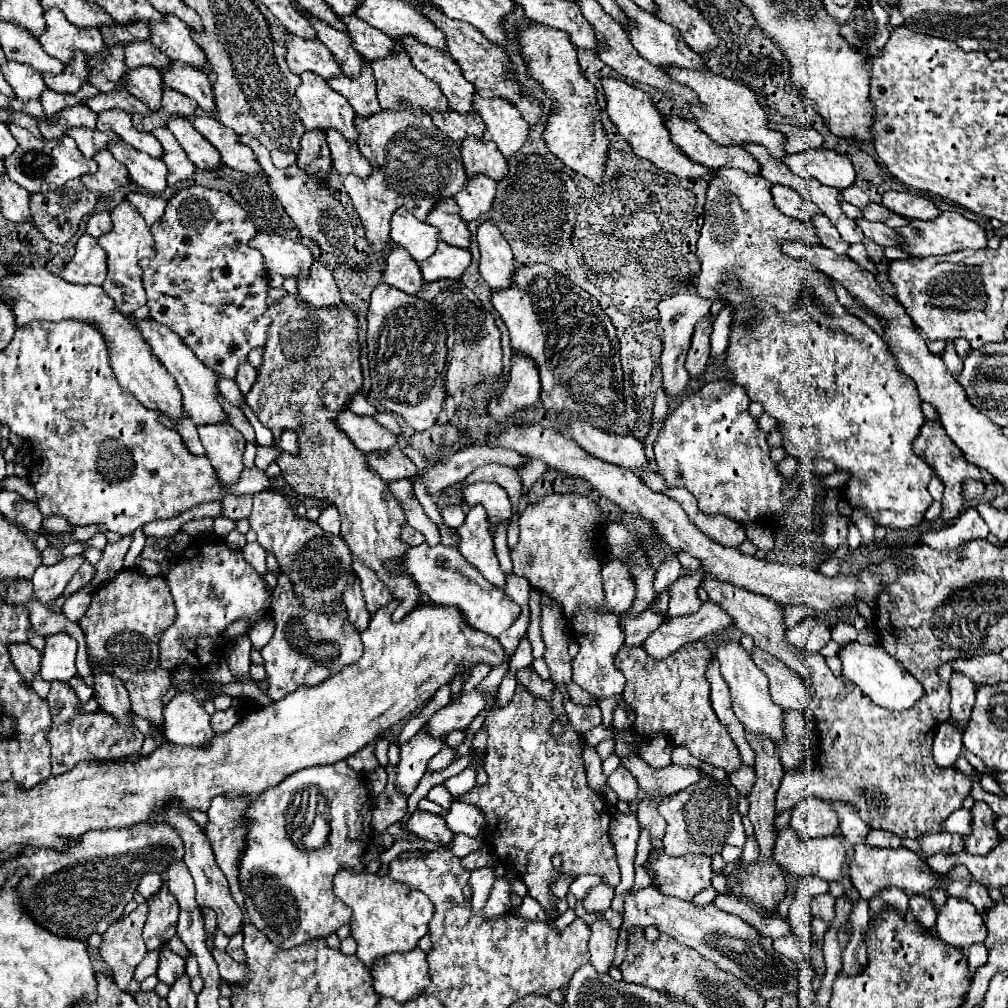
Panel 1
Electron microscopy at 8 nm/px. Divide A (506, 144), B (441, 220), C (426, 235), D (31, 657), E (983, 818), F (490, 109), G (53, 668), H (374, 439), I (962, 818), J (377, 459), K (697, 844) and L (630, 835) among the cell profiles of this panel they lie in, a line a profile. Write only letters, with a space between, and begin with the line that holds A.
A F
B
C
D
E
G
H
I
J
K
L

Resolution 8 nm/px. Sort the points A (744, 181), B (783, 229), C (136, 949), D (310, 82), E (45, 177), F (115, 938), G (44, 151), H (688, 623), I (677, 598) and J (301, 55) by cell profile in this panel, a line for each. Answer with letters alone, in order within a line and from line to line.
A B
C F
D
E G
H
I
J

